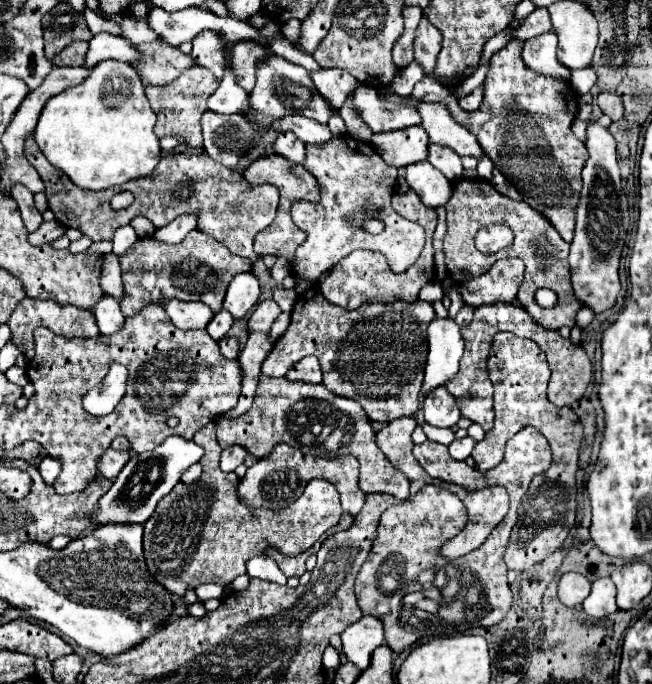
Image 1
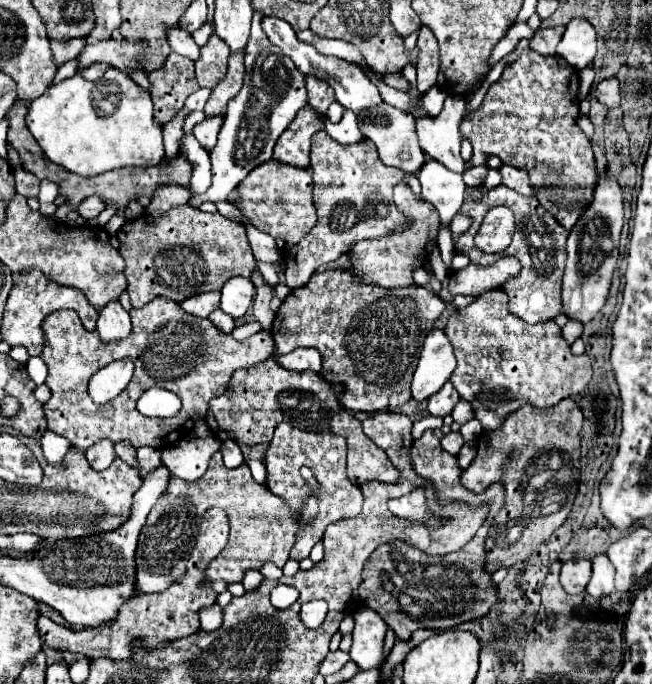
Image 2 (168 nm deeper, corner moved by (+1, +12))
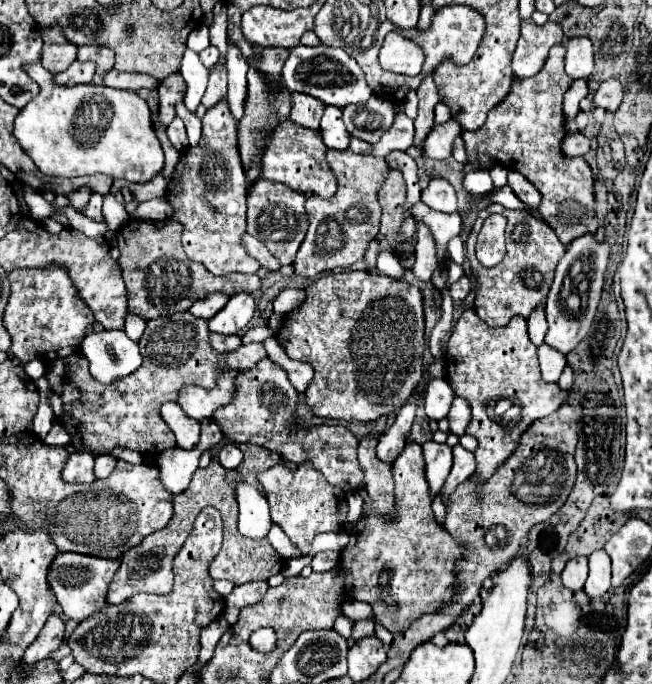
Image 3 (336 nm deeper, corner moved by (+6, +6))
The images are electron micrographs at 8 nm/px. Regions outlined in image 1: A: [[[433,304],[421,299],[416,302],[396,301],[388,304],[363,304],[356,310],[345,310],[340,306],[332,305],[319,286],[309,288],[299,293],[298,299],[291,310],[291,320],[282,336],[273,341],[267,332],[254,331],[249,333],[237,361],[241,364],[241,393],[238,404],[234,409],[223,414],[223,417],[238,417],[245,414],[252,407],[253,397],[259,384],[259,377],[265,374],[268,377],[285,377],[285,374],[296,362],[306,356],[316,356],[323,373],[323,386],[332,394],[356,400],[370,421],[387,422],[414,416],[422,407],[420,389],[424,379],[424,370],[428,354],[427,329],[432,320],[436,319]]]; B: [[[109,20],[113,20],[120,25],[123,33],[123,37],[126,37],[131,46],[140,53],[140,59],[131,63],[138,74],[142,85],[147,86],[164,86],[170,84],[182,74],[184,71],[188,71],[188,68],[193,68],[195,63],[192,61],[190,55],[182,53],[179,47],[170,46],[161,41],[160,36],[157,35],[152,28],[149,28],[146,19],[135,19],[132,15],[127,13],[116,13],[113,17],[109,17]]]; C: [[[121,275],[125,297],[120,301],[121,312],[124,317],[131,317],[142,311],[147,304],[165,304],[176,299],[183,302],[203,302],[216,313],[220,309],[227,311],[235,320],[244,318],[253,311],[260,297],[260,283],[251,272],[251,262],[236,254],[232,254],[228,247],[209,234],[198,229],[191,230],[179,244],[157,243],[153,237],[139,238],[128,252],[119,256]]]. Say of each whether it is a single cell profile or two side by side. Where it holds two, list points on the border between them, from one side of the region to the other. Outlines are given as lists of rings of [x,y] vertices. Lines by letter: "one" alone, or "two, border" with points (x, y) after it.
A: two, border (274, 341), (273, 346), (261, 363), (261, 373)
B: two, border (159, 39), (145, 41), (131, 43)
C: two, border (250, 271), (246, 270), (238, 273), (229, 282), (221, 304), (222, 308)

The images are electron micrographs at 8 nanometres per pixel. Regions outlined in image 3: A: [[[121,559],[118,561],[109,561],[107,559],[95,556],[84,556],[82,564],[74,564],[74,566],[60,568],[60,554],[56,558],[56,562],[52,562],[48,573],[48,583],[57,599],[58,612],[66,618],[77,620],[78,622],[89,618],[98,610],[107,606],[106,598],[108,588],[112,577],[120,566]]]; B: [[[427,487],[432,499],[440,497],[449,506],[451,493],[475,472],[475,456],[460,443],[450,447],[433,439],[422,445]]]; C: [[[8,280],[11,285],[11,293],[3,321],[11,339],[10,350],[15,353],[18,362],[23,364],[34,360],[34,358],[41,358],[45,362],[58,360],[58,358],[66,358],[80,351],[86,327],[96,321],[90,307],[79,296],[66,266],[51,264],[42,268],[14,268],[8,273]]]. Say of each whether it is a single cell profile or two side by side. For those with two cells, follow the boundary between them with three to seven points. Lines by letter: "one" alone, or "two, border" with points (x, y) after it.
A: one
B: two, border (452, 447), (452, 465), (440, 491)
C: one

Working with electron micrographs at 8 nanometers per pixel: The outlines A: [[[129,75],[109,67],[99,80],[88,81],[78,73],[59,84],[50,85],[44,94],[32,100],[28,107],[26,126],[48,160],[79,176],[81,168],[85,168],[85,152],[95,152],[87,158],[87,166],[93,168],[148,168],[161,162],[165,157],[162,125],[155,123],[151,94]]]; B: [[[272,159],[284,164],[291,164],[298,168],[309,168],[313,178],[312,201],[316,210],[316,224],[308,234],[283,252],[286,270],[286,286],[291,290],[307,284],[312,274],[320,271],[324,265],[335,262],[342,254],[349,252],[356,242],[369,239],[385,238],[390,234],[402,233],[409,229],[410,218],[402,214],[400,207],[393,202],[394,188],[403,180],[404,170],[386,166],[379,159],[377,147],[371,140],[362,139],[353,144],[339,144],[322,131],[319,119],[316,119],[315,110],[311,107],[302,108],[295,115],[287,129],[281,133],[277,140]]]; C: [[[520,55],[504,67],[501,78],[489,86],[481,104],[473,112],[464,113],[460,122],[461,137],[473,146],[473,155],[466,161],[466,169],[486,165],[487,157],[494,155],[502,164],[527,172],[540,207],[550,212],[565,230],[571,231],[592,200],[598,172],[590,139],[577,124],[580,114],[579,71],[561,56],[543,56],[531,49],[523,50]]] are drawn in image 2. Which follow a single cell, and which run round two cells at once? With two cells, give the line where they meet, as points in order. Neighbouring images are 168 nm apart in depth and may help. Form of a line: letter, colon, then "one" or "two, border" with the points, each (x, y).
A: one
B: two, border (321, 131), (317, 130), (310, 138), (308, 167)
C: one

